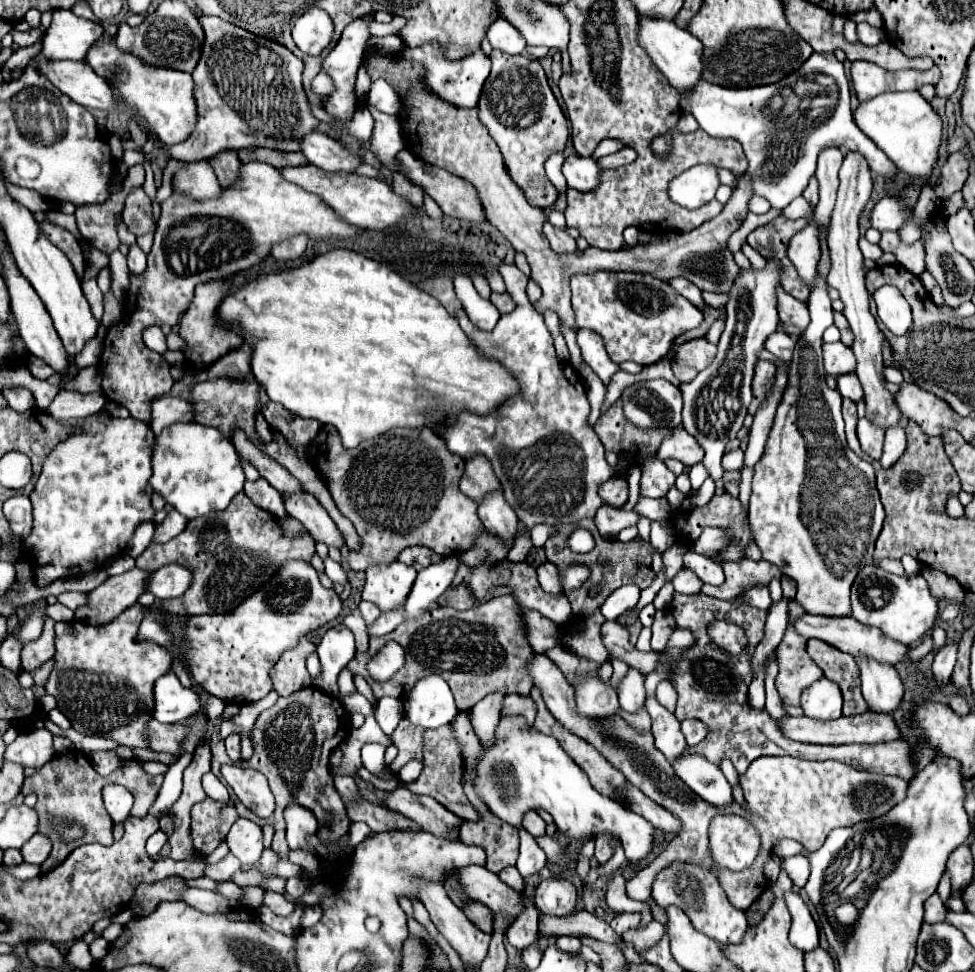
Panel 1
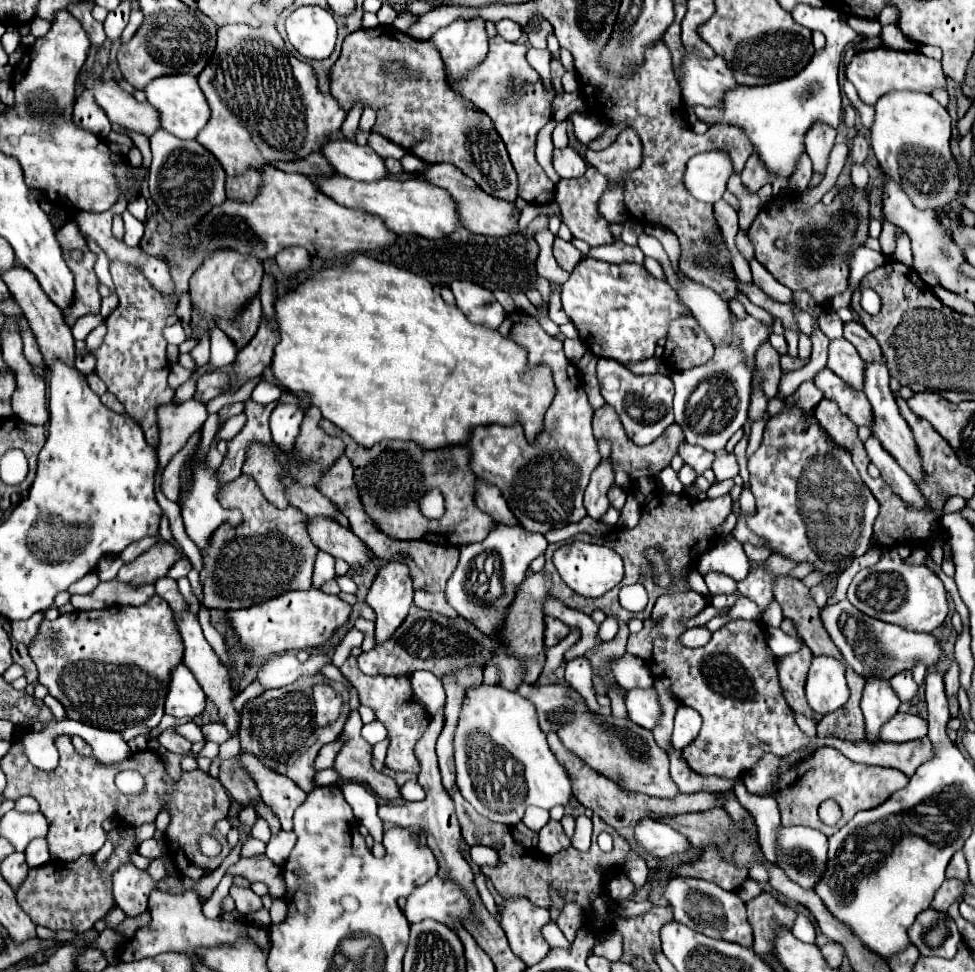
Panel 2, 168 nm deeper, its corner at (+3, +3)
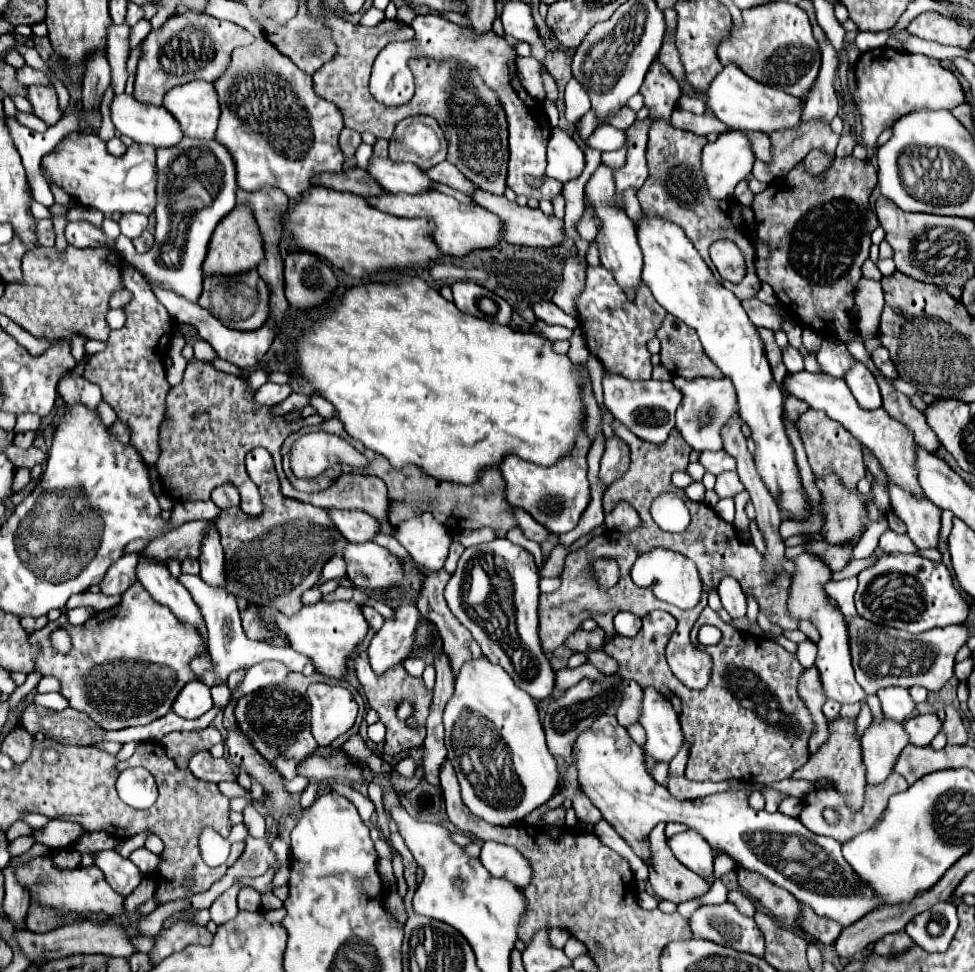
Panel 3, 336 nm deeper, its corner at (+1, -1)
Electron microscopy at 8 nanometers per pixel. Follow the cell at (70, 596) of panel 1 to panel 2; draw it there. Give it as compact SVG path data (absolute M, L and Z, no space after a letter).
M117 578L109 582L101 582L91 594L85 596L71 596L71 604L75 610L103 610L113 604L145 604L155 594L151 584L131 586L123 584Z

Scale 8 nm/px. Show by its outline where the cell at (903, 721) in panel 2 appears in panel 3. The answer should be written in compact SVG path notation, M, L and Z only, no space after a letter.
M917 714L903 722L905 732L909 736L909 742L915 746L927 746L941 730L941 720L937 714Z

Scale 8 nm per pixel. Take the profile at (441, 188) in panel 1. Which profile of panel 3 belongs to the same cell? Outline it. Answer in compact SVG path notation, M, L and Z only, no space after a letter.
M485 190L473 192L471 200L501 218L501 226L503 226L501 234L505 236L503 240L509 244L533 246L533 248L551 248L551 246L561 244L561 240L563 240L563 222L555 216L549 218L541 210L533 210L529 206L519 206L517 202L509 202L505 196L495 196L495 194L489 194Z

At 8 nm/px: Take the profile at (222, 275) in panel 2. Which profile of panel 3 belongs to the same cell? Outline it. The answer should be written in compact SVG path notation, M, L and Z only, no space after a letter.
M235 206L215 228L211 242L209 242L209 250L207 250L207 258L203 262L203 276L235 276L235 274L245 274L251 270L257 270L259 262L265 258L265 250L261 244L261 234L257 228L257 222L253 218L253 212Z

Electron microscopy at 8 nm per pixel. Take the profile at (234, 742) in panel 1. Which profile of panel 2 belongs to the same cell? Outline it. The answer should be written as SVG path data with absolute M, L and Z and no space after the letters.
M217 722L217 724L205 724L205 726L203 726L203 736L205 736L205 740L217 742L217 744L229 740L227 728L225 728L221 722Z

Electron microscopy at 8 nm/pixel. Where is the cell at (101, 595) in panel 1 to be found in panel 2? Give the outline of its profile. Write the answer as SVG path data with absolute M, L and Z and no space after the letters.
M157 540L147 552L137 556L133 562L125 564L117 578L121 582L129 584L143 584L143 582L155 582L157 578L165 576L179 558L183 558L183 552L173 546L171 542L161 542Z

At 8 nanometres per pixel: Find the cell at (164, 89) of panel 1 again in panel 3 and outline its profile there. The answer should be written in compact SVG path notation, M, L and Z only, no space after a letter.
M193 80L175 86L165 94L163 106L179 122L183 136L213 140L219 120L219 102L211 82Z

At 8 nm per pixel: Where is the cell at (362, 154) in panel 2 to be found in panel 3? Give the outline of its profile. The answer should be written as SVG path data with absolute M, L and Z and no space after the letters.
M373 156L369 160L369 176L385 188L385 192L429 192L431 180L421 172L419 166L407 162L399 164L389 158Z

